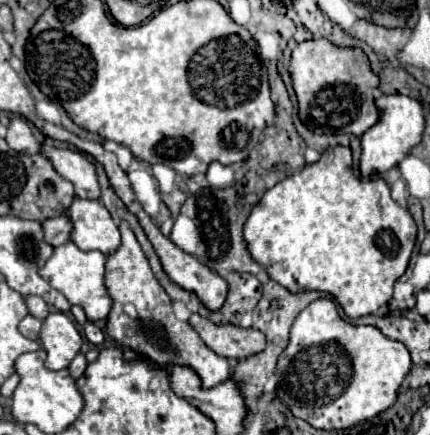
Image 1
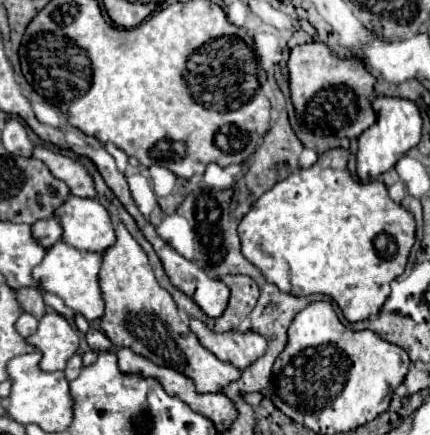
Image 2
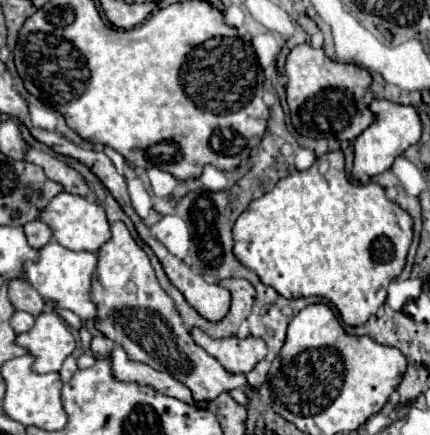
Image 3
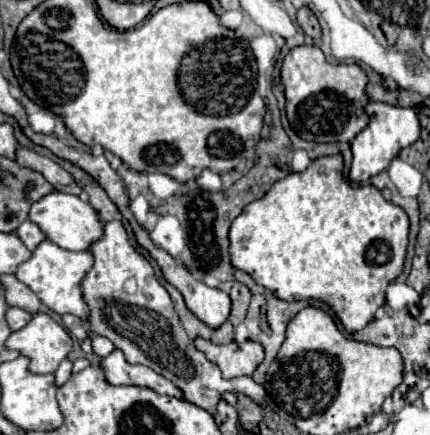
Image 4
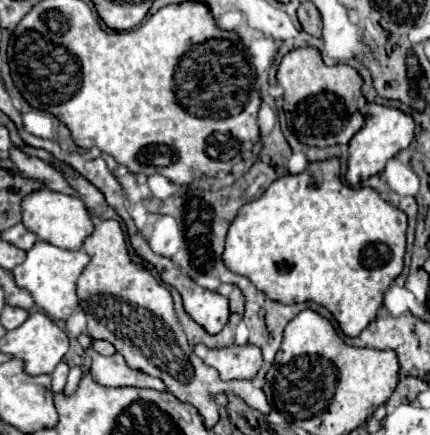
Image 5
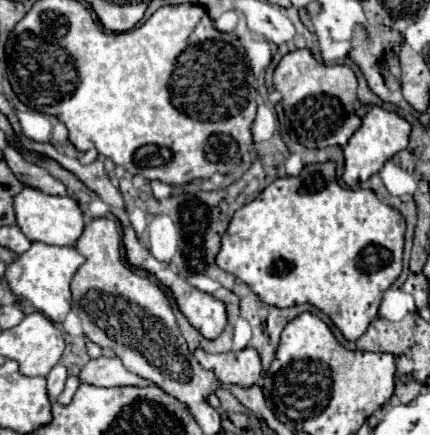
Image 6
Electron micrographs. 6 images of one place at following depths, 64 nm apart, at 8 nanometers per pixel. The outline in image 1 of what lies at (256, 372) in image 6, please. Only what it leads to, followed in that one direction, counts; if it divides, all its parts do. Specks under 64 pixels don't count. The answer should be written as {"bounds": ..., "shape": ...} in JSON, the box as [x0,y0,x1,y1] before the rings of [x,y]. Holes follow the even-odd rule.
{"bounds":[188,314,266,360],"shape":[[[192,314],[188,322],[218,356],[232,356],[242,360],[262,352],[266,346],[266,336],[256,328],[242,328],[234,324],[218,326],[196,314]]]}

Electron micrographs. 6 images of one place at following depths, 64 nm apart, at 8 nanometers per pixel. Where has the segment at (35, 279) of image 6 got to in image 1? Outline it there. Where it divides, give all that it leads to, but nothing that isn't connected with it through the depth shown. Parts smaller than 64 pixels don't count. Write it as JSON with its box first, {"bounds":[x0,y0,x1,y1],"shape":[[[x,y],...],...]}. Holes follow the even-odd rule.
{"bounds":[40,242,112,322],"shape":[[[66,242],[58,246],[52,258],[40,268],[40,276],[46,278],[52,288],[60,290],[70,304],[82,306],[88,320],[98,322],[98,320],[106,320],[108,312],[112,310],[112,298],[108,296],[108,288],[104,284],[104,264],[106,264],[106,256],[102,252],[96,250],[82,252],[80,248],[76,248],[76,244]]]}

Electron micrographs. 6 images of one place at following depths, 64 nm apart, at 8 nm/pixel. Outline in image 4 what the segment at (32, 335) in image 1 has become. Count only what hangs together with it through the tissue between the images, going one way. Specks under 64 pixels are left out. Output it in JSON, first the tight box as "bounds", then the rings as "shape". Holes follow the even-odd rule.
{"bounds":[6,308,32,330],"shape":[[[10,308],[8,314],[6,314],[6,322],[12,330],[24,328],[24,324],[28,324],[28,320],[32,320],[32,316],[26,310],[20,310],[20,308]]]}

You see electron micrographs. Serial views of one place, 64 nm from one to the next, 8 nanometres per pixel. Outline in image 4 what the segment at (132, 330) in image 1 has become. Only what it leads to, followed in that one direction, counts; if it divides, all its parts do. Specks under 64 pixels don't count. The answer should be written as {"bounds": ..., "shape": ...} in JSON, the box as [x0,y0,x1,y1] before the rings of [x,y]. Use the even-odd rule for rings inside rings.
{"bounds":[82,220,264,414],"shape":[[[120,220],[106,222],[104,238],[92,244],[94,266],[86,274],[82,288],[84,300],[90,306],[90,328],[94,334],[106,336],[116,348],[120,348],[130,364],[144,364],[154,372],[166,376],[178,388],[184,390],[184,400],[214,414],[222,392],[232,390],[250,396],[254,402],[264,404],[264,388],[250,376],[238,376],[224,380],[220,368],[212,364],[184,332],[174,304],[156,280],[150,262],[130,244],[126,228]]]}

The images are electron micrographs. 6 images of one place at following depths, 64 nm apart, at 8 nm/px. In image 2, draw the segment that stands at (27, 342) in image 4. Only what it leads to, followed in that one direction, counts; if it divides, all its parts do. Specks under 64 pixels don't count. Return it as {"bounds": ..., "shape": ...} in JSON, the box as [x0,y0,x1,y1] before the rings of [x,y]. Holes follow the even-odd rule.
{"bounds":[26,312,78,372],"shape":[[[48,312],[42,316],[36,334],[26,338],[42,352],[40,368],[46,372],[64,370],[70,356],[78,350],[78,334],[72,324],[58,312]]]}

